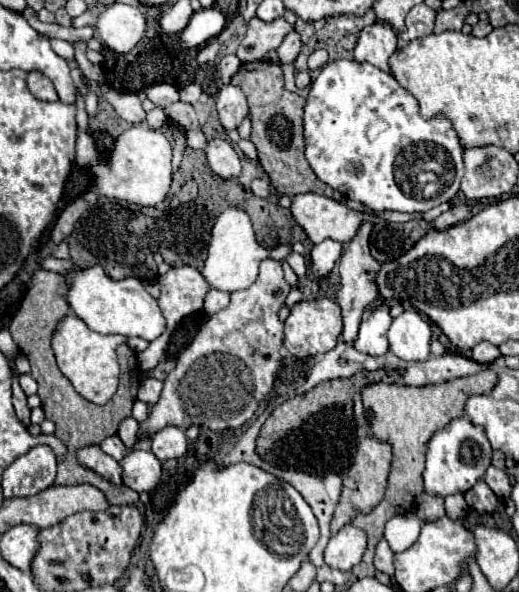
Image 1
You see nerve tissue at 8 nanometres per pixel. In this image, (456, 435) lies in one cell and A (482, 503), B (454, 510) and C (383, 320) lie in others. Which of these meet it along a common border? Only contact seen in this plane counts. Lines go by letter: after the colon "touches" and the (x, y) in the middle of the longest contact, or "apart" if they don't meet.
A: touches (473, 486)
B: touches (454, 493)
C: apart

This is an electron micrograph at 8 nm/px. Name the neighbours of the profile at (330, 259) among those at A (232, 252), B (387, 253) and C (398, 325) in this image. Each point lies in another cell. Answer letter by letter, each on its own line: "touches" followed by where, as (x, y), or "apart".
A: apart
B: apart
C: apart

